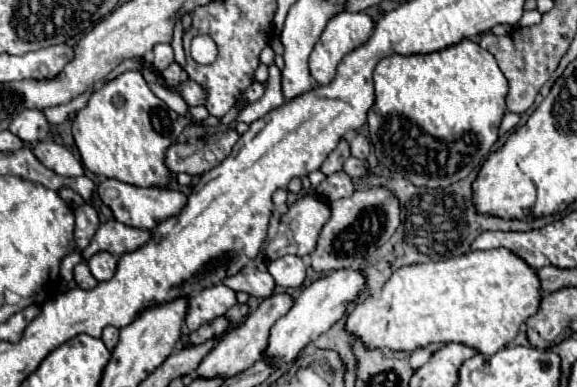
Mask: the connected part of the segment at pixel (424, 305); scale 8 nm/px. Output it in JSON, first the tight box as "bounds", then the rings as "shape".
{"bounds":[345,248,541,354],"shape":[[[505,248],[475,250],[459,258],[403,266],[383,284],[381,296],[369,294],[347,316],[345,330],[353,334],[367,350],[415,350],[429,344],[465,344],[481,354],[495,354],[505,348],[519,332],[521,322],[539,308],[541,288],[535,270]]]}

